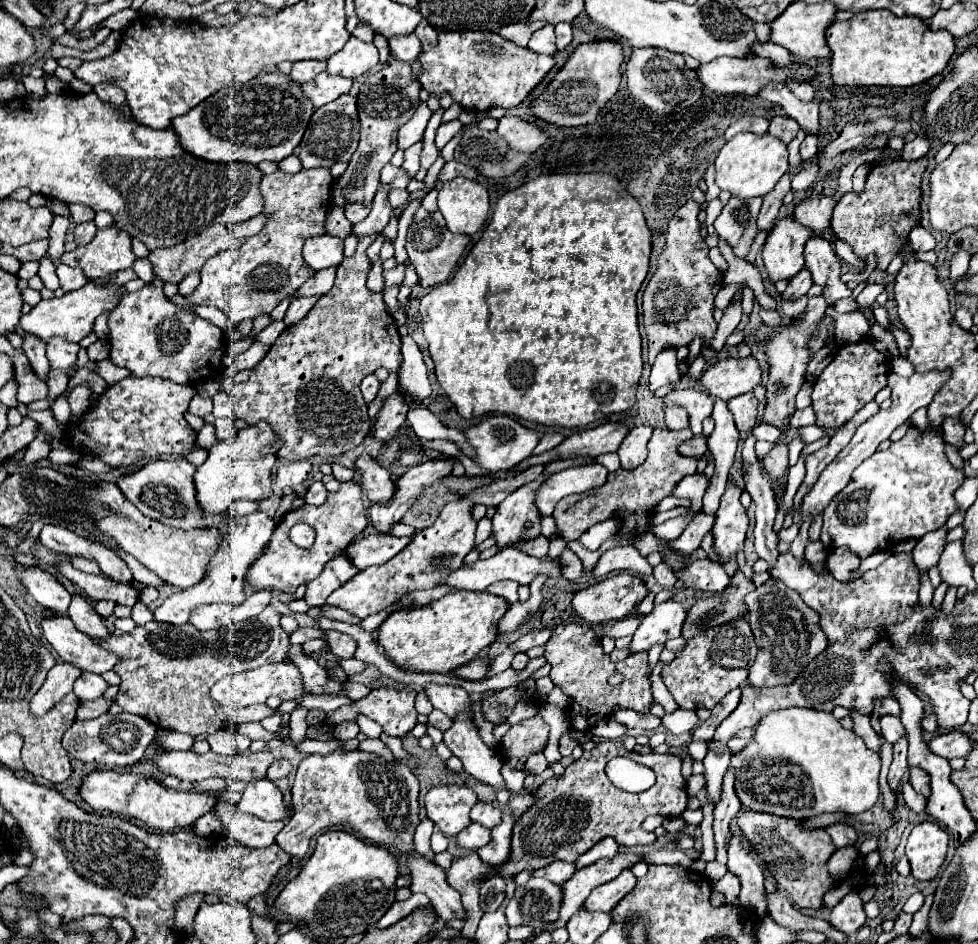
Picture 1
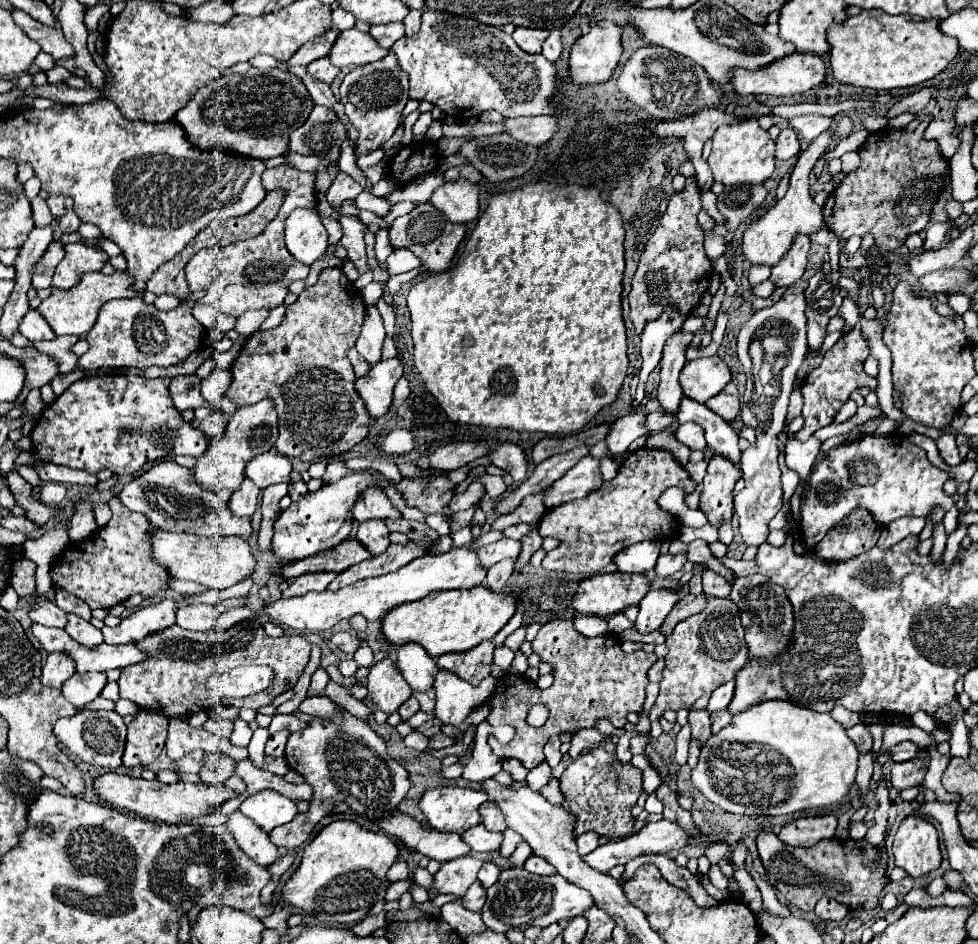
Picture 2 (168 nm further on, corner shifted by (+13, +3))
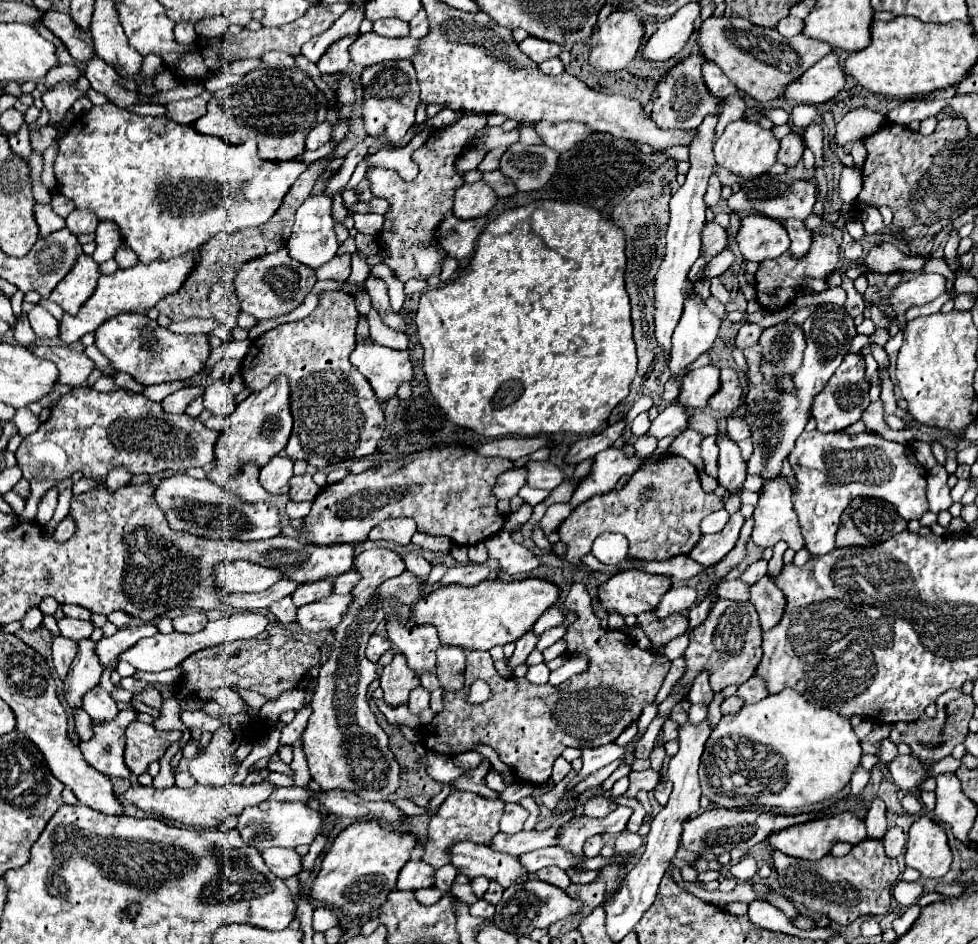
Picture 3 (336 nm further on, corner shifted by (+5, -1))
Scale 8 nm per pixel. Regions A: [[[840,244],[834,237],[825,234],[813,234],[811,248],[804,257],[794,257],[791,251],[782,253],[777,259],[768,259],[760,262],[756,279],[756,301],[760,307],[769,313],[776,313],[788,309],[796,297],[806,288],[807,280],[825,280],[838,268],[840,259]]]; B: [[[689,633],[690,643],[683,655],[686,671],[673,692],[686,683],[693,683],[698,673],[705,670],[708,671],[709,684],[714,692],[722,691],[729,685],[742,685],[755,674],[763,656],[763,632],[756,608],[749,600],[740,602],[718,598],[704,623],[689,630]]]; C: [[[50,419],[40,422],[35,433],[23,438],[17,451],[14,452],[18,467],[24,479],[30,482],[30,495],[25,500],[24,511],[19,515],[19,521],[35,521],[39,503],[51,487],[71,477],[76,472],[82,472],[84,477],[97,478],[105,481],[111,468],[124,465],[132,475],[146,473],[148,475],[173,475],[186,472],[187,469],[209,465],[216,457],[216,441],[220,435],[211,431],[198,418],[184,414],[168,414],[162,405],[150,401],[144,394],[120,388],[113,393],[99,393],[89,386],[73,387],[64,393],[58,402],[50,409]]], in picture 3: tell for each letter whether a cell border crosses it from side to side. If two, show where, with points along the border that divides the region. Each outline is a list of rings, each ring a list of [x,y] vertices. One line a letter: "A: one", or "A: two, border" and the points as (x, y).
A: one
B: one
C: one

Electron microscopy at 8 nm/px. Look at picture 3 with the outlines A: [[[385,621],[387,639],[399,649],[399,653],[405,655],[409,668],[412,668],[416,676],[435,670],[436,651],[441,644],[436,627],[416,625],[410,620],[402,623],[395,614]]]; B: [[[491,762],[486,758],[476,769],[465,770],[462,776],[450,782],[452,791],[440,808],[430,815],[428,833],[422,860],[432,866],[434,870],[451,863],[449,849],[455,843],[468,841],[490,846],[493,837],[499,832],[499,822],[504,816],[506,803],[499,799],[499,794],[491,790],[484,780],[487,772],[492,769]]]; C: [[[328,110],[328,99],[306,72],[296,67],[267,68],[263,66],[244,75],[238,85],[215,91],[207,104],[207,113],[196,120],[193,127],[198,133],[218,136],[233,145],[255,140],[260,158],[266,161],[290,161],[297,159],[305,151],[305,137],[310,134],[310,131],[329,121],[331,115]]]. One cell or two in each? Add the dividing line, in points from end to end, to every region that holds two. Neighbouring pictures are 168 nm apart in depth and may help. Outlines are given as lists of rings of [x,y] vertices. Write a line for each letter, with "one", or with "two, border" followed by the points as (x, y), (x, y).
A: one
B: two, border (456, 790), (468, 790), (487, 798), (498, 799)
C: one

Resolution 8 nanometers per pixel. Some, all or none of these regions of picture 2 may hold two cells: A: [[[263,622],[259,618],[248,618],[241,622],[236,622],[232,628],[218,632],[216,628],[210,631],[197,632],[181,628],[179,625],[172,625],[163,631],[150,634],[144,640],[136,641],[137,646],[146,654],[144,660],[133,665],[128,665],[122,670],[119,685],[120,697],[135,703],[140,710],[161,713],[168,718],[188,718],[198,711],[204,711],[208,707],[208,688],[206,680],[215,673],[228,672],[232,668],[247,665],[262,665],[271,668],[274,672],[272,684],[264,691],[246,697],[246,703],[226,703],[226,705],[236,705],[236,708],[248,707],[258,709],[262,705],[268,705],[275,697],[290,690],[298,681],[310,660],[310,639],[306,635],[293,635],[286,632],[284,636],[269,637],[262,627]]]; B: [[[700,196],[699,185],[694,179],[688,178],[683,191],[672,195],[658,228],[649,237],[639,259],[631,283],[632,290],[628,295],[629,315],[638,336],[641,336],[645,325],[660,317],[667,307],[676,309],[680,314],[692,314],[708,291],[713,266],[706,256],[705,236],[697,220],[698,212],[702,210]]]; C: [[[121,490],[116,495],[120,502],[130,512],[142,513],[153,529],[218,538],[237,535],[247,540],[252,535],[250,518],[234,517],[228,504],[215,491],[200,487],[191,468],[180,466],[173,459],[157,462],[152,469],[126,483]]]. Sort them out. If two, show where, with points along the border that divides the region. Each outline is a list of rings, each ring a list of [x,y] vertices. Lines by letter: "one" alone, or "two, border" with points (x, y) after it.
A: one
B: one
C: one

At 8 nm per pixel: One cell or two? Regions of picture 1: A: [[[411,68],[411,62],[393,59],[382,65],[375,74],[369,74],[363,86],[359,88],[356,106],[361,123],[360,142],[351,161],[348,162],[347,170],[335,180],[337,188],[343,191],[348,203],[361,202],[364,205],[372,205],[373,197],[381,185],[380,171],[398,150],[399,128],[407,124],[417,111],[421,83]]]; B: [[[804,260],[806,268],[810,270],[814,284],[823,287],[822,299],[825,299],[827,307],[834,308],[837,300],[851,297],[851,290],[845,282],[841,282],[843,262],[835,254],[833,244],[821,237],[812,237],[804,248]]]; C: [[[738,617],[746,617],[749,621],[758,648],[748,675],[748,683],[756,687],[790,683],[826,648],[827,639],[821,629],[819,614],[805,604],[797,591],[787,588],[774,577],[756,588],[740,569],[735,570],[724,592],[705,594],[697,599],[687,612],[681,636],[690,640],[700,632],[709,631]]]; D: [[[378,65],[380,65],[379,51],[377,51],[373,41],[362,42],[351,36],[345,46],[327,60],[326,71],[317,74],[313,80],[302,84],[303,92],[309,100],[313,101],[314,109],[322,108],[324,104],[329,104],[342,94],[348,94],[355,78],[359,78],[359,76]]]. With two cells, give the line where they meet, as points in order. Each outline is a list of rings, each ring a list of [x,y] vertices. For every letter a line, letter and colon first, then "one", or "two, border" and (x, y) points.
A: one
B: one
C: two, border (754, 587), (743, 598), (747, 609), (746, 616)
D: two, border (326, 71), (343, 75), (352, 81)

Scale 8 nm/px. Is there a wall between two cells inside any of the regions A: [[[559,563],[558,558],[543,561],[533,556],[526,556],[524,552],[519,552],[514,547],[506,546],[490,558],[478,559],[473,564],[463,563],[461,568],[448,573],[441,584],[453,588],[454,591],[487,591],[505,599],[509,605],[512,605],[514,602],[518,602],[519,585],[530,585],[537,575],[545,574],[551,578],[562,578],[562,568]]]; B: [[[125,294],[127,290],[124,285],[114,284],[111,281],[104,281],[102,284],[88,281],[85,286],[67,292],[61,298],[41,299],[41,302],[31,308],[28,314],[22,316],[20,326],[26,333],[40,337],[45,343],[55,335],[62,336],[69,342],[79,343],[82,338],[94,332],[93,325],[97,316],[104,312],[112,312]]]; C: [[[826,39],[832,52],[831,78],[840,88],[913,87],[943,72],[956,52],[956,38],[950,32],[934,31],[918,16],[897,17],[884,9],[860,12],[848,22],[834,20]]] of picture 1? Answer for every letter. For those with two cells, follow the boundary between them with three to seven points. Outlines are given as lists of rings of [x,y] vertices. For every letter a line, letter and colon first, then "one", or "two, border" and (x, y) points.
A: two, border (519, 584), (514, 580), (504, 579), (492, 583), (486, 590)
B: one
C: one

